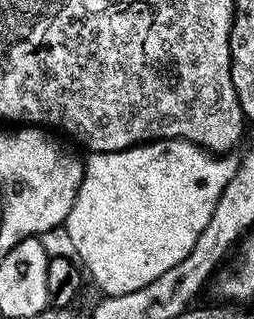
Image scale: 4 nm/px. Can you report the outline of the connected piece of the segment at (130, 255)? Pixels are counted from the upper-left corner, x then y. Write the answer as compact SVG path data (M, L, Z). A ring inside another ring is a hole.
M159 139L136 147L128 147L122 151L99 151L90 154L88 158L84 160L83 181L79 185L77 196L71 205L71 213L66 217L63 225L67 229L67 233L71 233L71 242L75 244L75 253L80 266L87 272L88 278L90 275L102 287L102 292L106 296L127 294L131 293L132 290L142 289L145 285L150 285L155 278L166 273L167 269L174 268L179 261L187 257L191 249L194 248L195 241L206 228L207 221L212 218L220 194L227 187L227 183L235 177L238 167L236 158L222 157L220 154L206 151L204 147L197 147L194 143L189 143L185 139Z

